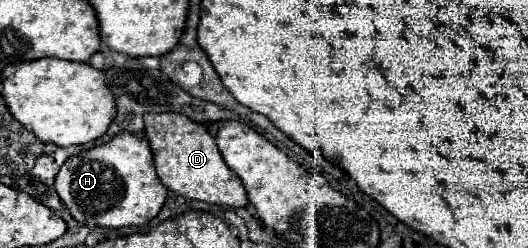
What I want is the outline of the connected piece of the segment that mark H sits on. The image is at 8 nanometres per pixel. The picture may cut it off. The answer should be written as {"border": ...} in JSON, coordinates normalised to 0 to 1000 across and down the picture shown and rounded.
{"border":[[[220,540],[208,573],[129,637],[106,702],[102,758],[136,879],[170,919],[269,911],[303,855],[318,782],[295,710],[280,565],[254,540]]]}

